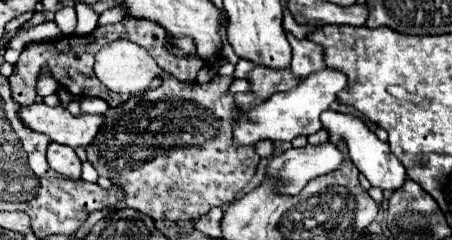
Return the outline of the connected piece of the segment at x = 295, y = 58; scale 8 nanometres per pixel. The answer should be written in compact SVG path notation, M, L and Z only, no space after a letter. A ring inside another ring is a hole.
M288 35L288 41L290 41L290 47L292 47L290 71L298 79L304 79L304 77L308 77L316 71L322 71L326 67L324 59L322 59L322 47L318 47L316 43L312 43L308 39L298 41L294 35Z

